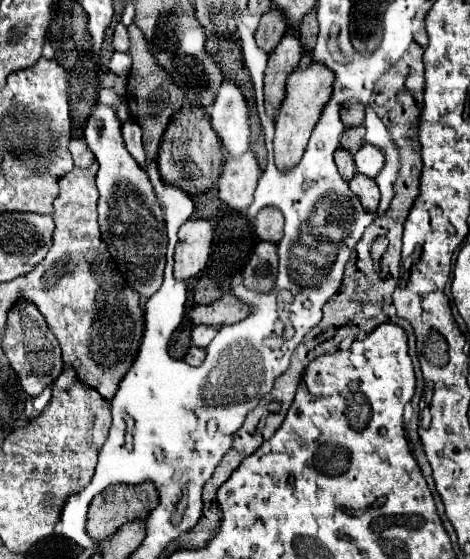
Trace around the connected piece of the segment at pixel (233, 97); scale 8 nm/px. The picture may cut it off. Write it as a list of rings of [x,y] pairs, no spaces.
[[[229,78],[223,80],[211,106],[211,124],[231,156],[241,156],[249,150],[249,108],[243,92]]]

